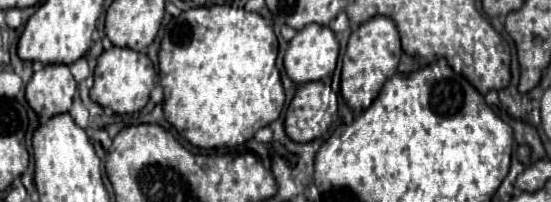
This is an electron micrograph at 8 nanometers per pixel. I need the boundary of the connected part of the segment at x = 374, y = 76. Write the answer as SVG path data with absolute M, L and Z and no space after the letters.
M373 16L351 32L345 56L343 56L343 72L341 72L340 94L347 106L355 112L365 110L377 98L379 90L397 70L401 58L401 42L395 28L395 22L387 16Z

